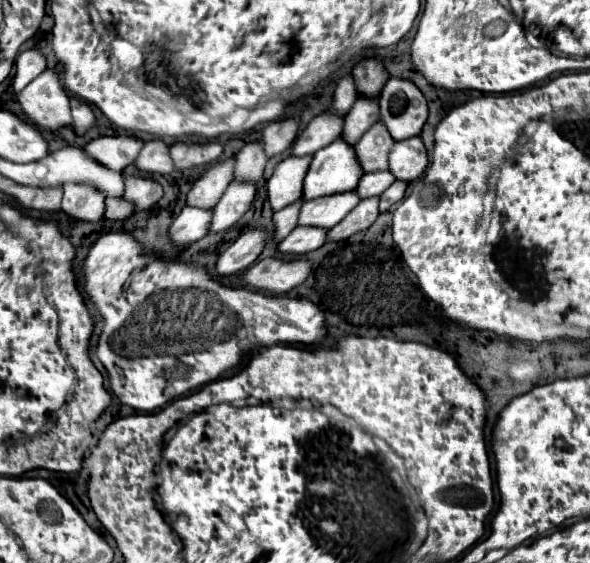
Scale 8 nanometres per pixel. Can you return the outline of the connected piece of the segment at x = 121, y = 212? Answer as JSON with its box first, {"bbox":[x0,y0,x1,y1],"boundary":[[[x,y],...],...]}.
{"bbox":[104,198,132,220],"boundary":[[[124,198],[106,200],[104,218],[108,218],[108,220],[128,220],[130,216],[132,216],[132,204],[124,204]]]}

